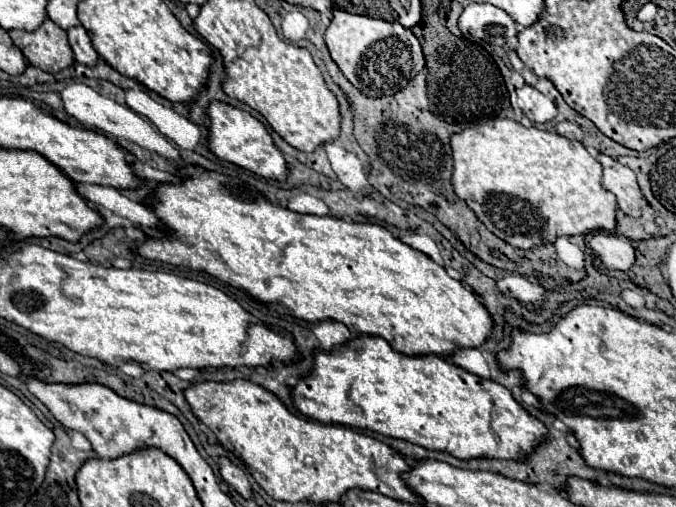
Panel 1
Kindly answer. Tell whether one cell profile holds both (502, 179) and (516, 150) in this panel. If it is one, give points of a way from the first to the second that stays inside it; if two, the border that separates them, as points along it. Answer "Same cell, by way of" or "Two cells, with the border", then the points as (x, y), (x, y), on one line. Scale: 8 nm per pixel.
Same cell, by way of (514, 165)

